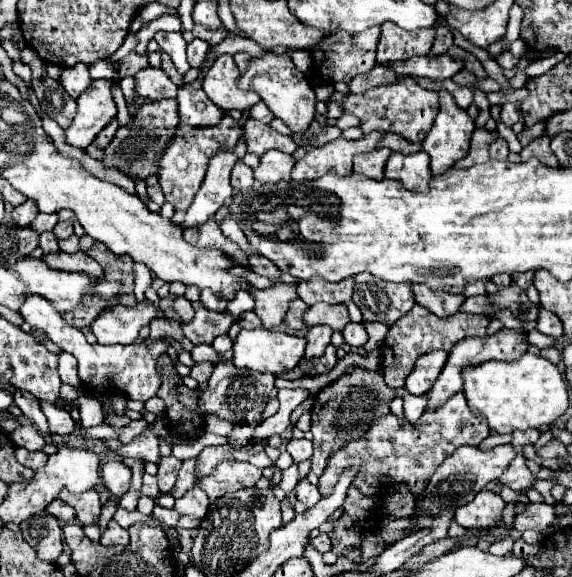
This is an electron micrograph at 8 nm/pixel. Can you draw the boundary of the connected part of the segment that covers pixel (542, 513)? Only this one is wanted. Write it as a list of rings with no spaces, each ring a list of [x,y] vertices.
[[[544,502],[542,504],[528,504],[526,510],[514,518],[512,528],[520,530],[520,532],[524,532],[528,528],[544,532],[554,522],[554,518],[556,518],[554,506],[548,506]]]

